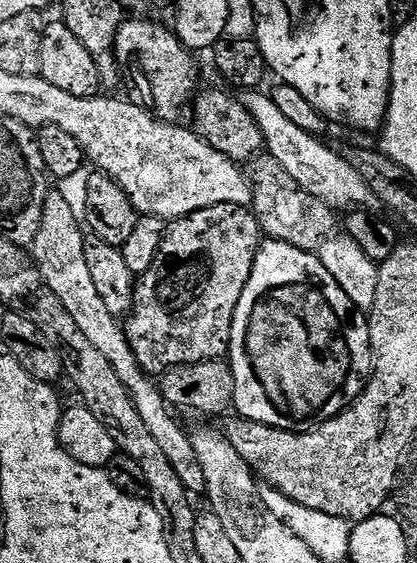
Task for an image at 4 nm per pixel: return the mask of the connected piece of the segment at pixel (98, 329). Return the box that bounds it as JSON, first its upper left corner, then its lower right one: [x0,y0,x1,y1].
[30,190,206,494]

